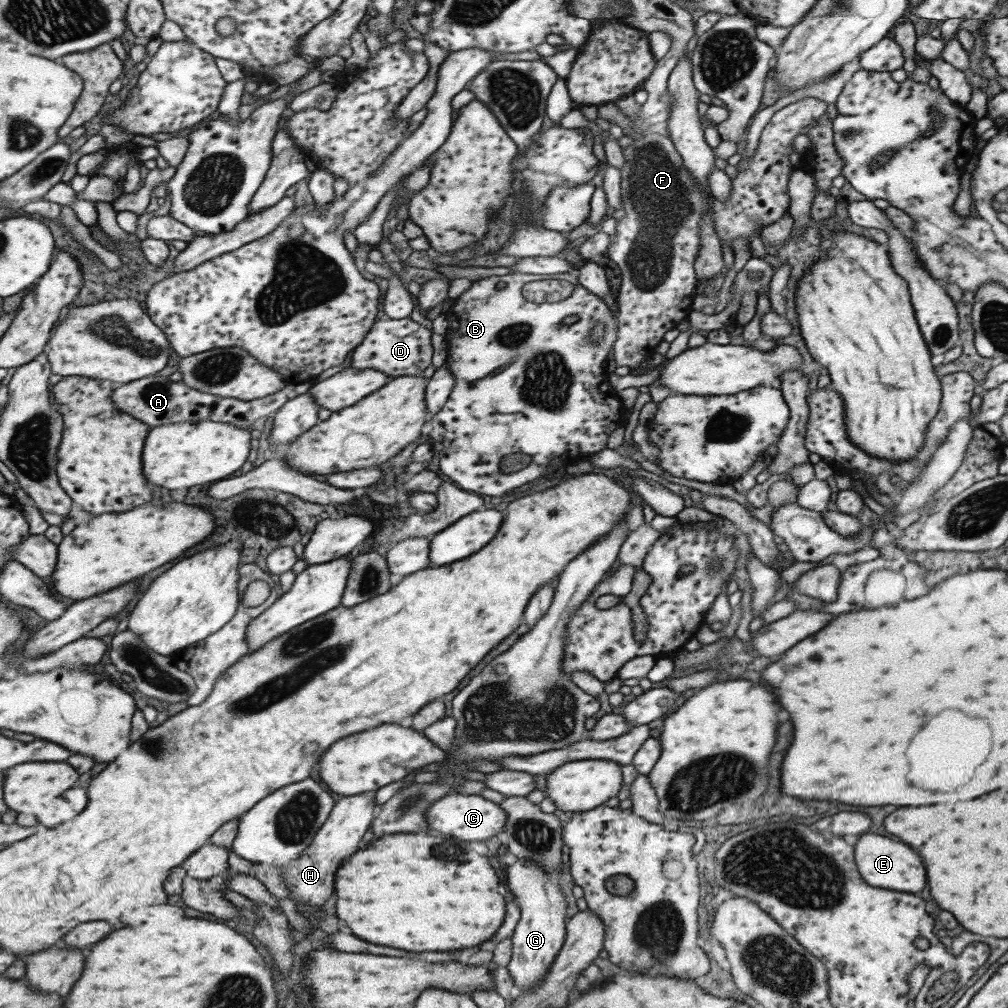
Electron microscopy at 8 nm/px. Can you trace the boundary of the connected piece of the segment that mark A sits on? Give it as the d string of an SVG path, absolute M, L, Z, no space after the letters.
M152 375L119 386L111 394L111 400L121 412L127 412L128 415L133 416L149 428L169 423L199 422L200 420L229 422L239 428L249 428L257 418L274 414L284 402L305 393L310 386L311 384L307 381L286 383L281 390L269 397L245 402L236 398L221 398L209 393L202 393L189 388L182 381L172 382L165 376Z

